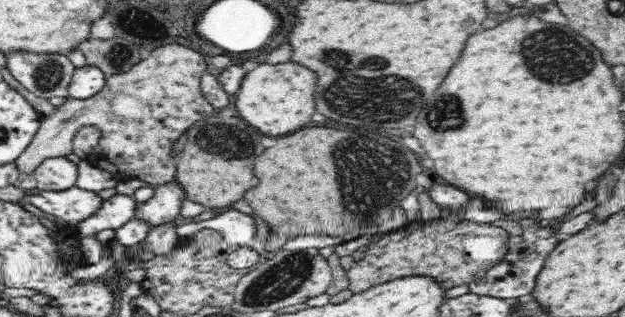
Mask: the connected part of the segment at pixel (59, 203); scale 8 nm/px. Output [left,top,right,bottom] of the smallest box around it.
[30,187,104,225]

